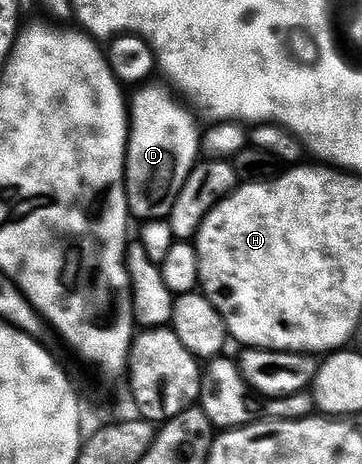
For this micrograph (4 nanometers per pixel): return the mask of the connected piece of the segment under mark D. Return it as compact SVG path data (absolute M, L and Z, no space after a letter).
M145 85L129 103L129 130L126 155L128 214L138 222L167 219L173 205L201 157L202 134L196 116L181 107L163 89Z

